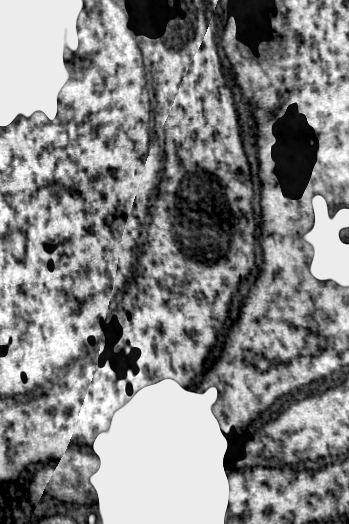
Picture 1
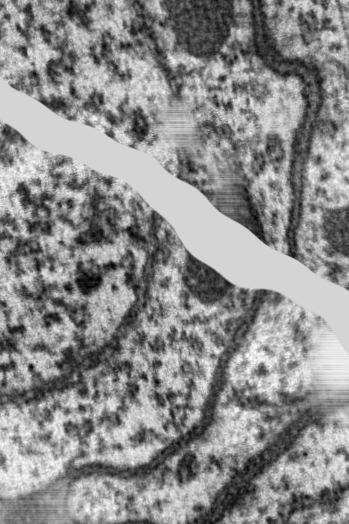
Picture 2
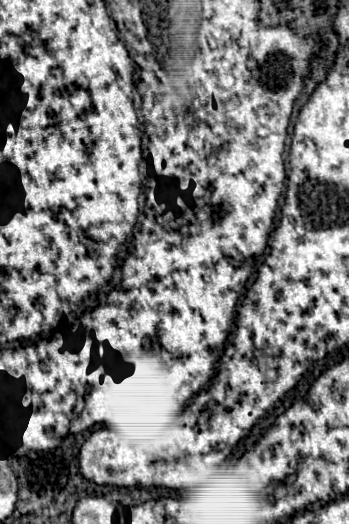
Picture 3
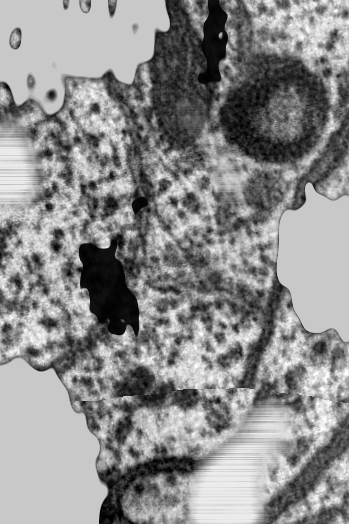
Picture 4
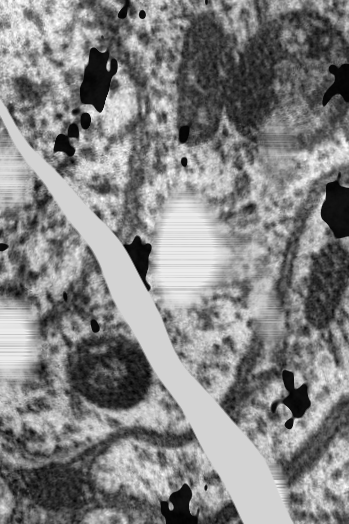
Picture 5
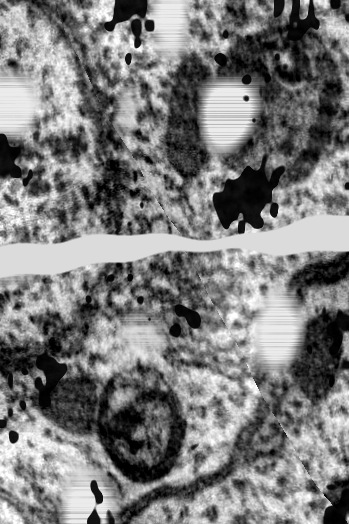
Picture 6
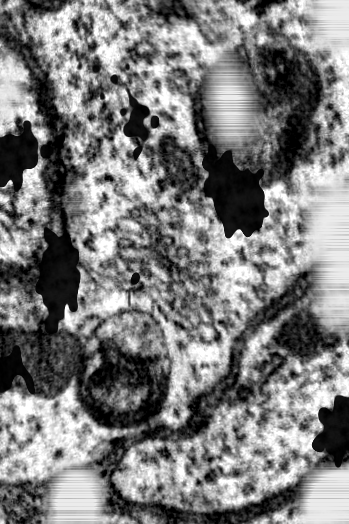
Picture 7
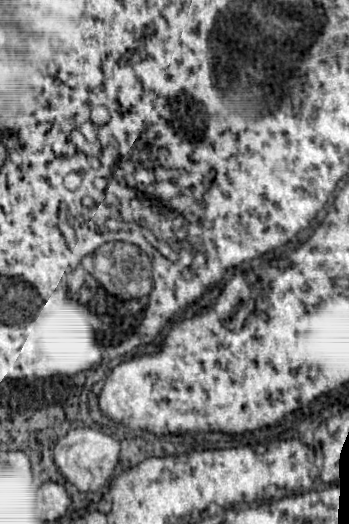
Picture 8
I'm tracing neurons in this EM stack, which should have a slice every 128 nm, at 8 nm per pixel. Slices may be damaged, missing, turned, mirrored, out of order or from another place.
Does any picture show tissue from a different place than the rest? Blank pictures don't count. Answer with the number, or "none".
none

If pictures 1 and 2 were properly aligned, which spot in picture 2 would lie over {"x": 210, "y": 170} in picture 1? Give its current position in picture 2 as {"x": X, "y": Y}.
{"x": 242, "y": 173}

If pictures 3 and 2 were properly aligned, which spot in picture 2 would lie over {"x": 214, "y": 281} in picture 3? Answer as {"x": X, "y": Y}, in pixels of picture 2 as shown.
{"x": 202, "y": 340}

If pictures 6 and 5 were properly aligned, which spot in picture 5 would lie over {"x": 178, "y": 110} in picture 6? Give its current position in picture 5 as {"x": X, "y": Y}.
{"x": 189, "y": 95}

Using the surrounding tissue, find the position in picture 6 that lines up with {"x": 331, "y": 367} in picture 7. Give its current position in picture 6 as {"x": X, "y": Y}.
{"x": 343, "y": 396}

